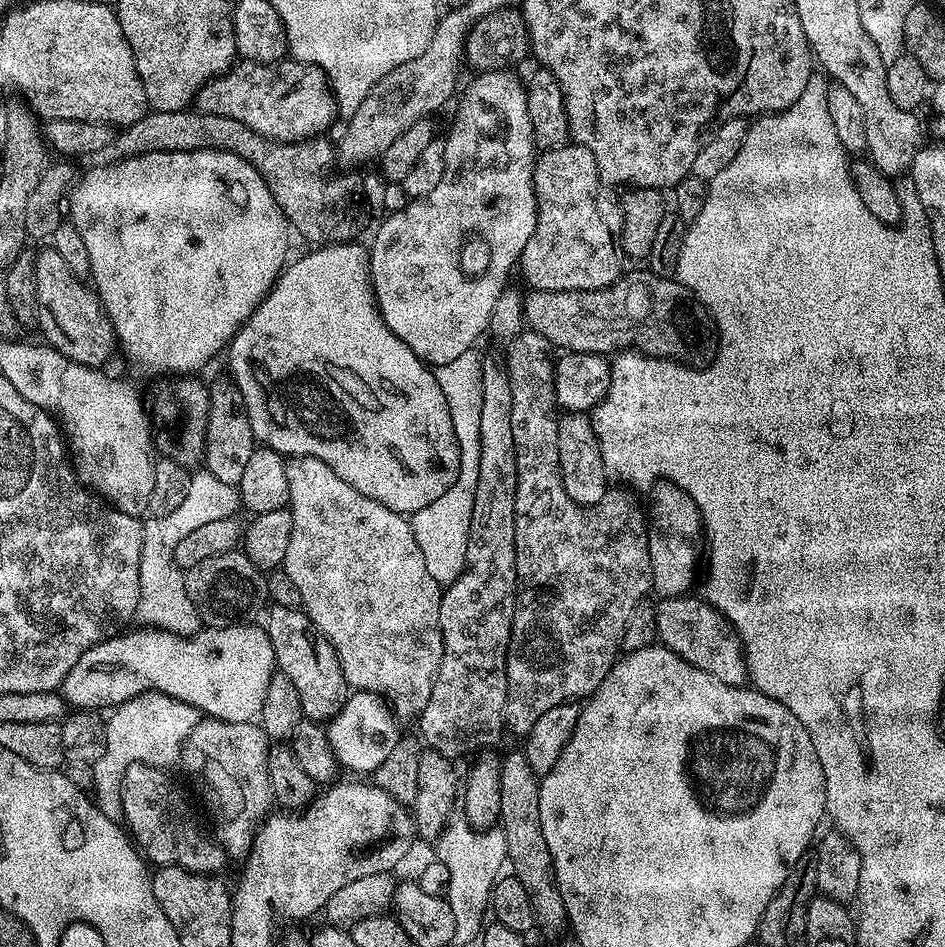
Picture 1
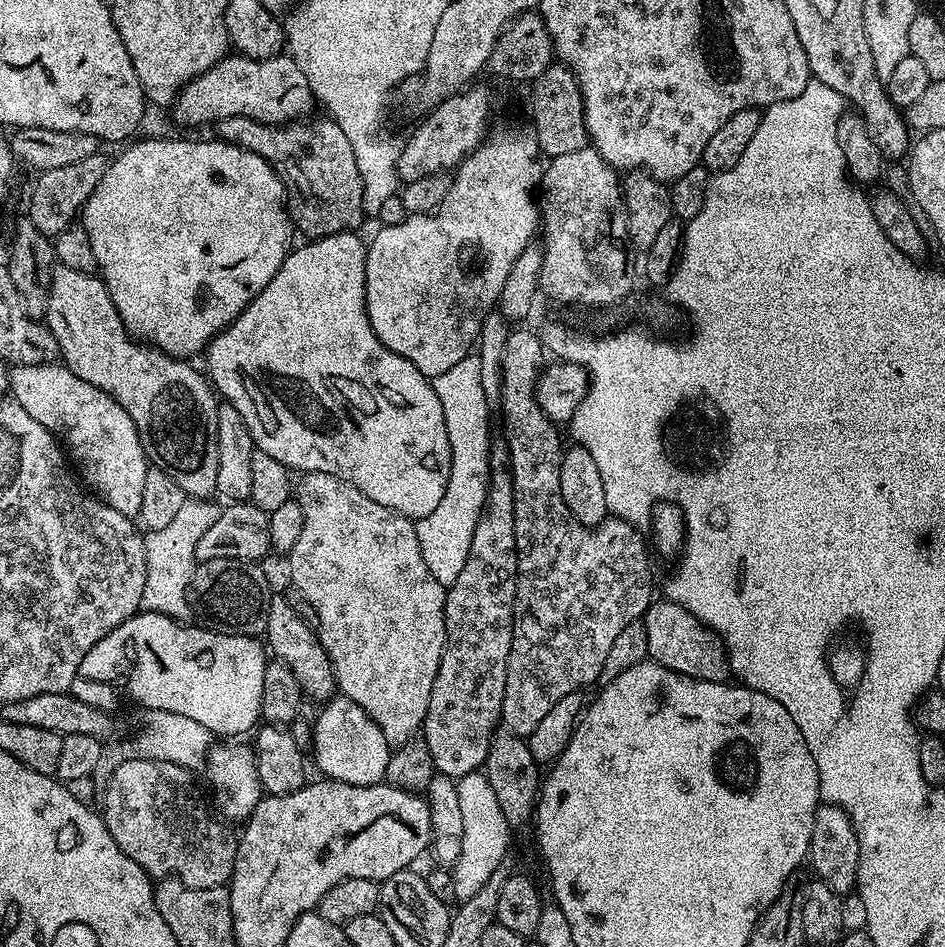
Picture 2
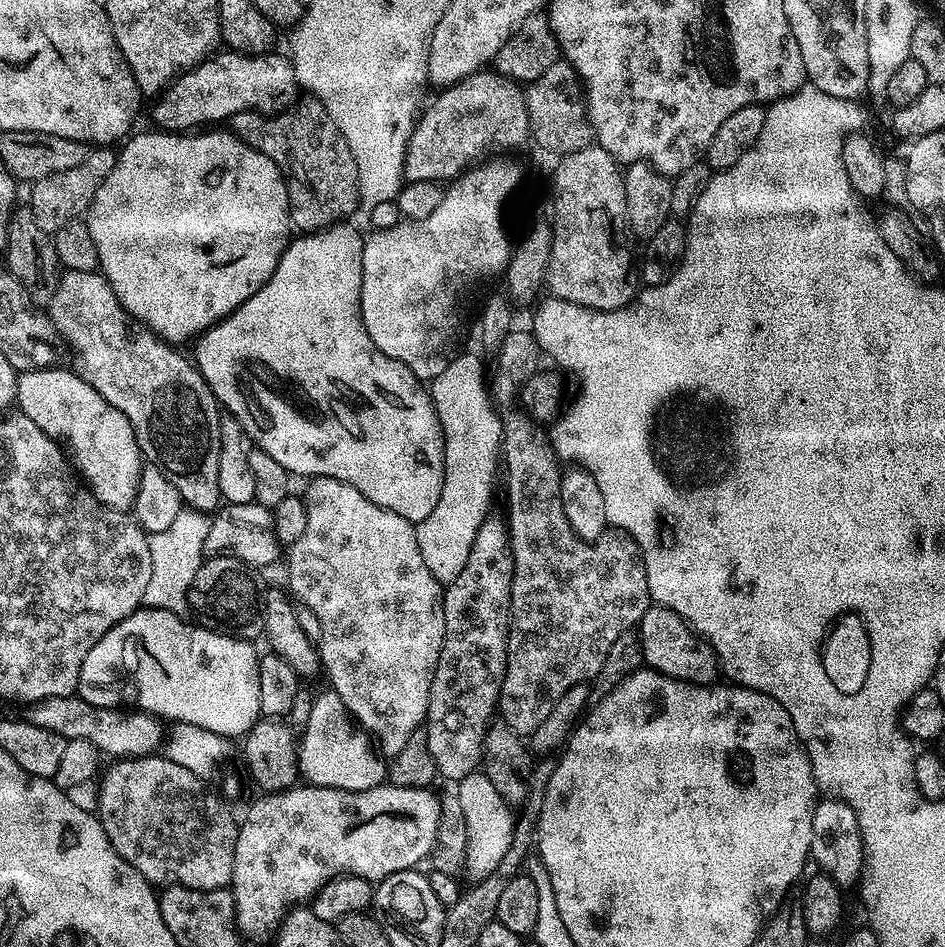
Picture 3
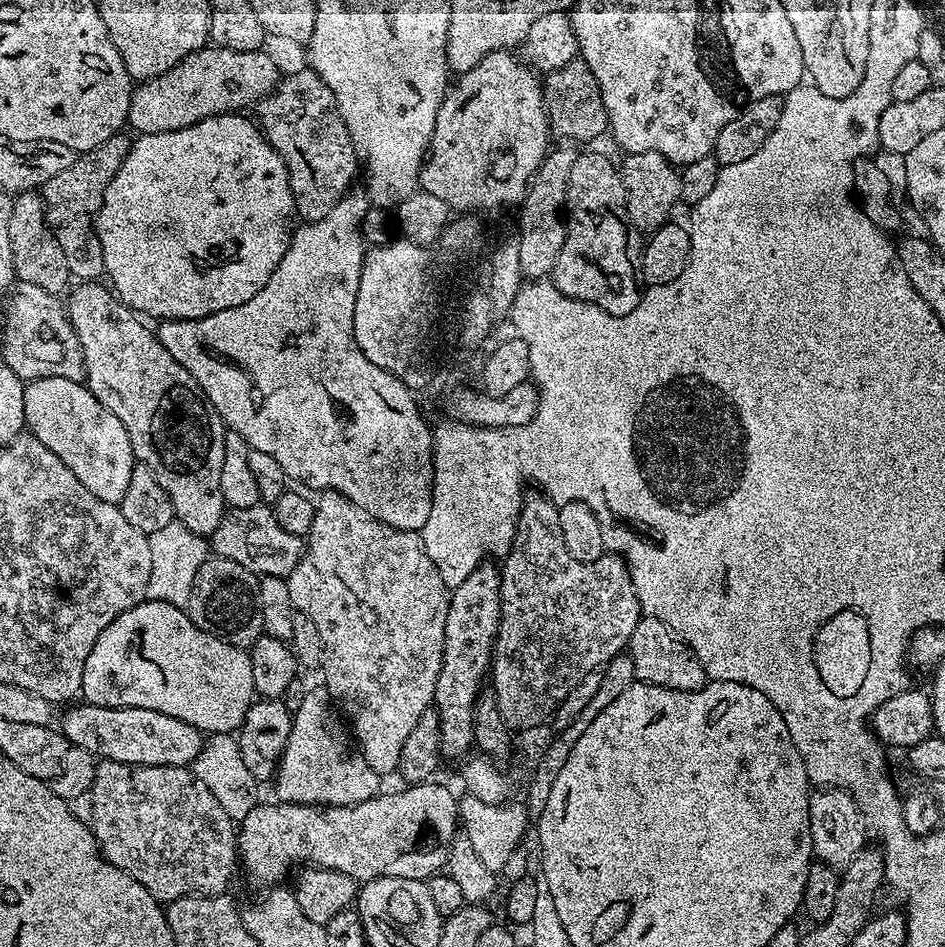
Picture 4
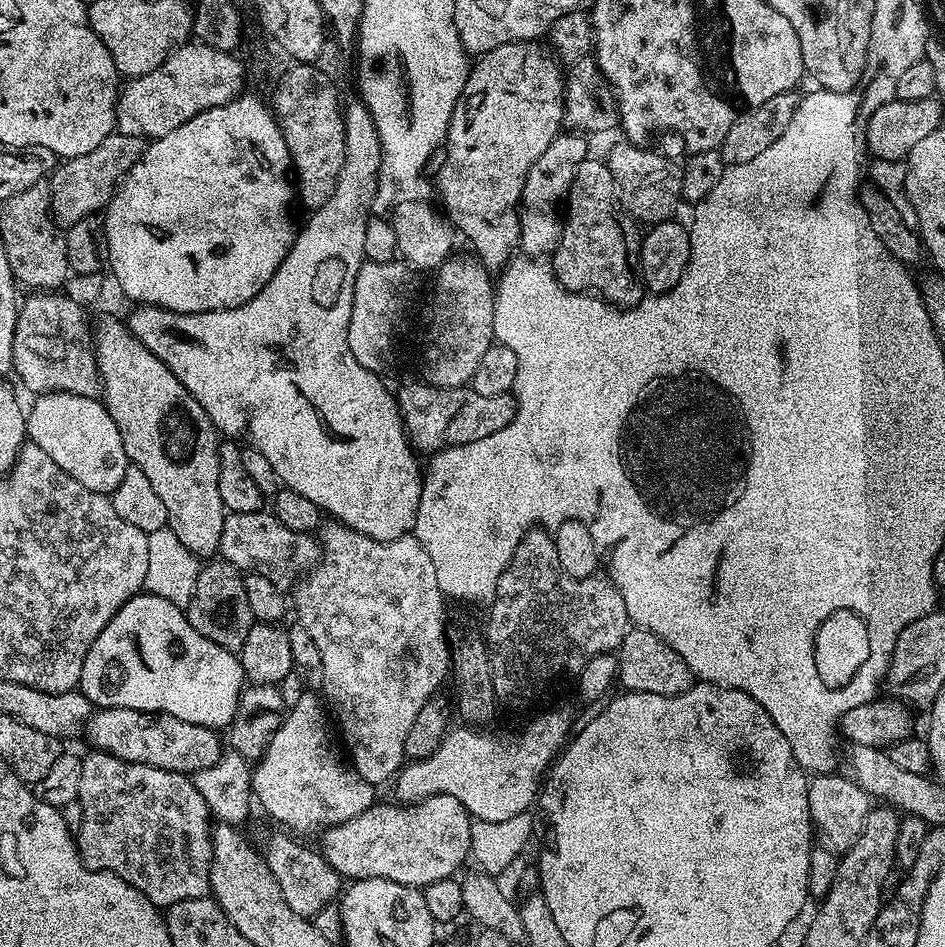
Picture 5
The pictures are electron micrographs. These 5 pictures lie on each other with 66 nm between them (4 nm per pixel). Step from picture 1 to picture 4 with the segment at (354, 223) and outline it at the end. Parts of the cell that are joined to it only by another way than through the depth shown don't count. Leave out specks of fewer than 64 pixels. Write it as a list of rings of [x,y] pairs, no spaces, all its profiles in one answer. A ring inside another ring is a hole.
[[[303,67],[290,73],[285,80],[283,77],[268,95],[257,99],[254,105],[254,119],[257,128],[263,132],[270,146],[278,150],[286,166],[294,198],[295,215],[301,221],[311,222],[330,214],[330,210],[334,210],[336,203],[353,187],[358,148],[352,143],[346,130],[346,122],[342,122],[342,114],[338,114],[338,106],[334,102],[334,94],[330,94],[330,86],[326,86],[326,82],[322,82],[322,78],[318,78],[318,74],[312,71],[311,67]]]

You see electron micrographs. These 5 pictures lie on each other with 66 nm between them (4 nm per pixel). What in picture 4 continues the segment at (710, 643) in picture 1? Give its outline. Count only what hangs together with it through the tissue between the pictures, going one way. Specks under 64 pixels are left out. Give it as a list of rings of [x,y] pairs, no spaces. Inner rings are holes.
[[[647,614],[641,615],[638,626],[634,626],[634,634],[630,634],[628,639],[626,656],[632,659],[632,672],[636,675],[633,677],[641,684],[657,684],[670,690],[693,692],[709,683],[702,662],[698,662],[691,648],[669,632],[658,618]]]

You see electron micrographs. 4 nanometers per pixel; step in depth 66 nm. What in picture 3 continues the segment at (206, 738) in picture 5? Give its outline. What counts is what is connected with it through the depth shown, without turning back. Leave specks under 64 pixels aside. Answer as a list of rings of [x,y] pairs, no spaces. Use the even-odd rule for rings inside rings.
[[[79,694],[37,700],[29,708],[32,709],[26,712],[26,719],[34,726],[42,726],[42,730],[54,730],[54,734],[62,734],[66,741],[90,742],[90,746],[94,746],[105,757],[112,756],[108,758],[151,756],[161,751],[166,740],[165,725],[152,713],[94,706]]]

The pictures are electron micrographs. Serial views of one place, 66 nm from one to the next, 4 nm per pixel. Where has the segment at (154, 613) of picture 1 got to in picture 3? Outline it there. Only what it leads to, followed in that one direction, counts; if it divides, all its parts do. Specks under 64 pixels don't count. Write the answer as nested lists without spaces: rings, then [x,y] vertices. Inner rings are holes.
[[[184,510],[166,530],[158,530],[148,536],[150,546],[150,583],[146,586],[144,604],[149,608],[170,610],[184,616],[189,611],[188,591],[192,588],[194,574],[206,559],[204,543],[210,520],[207,515],[194,510]]]

